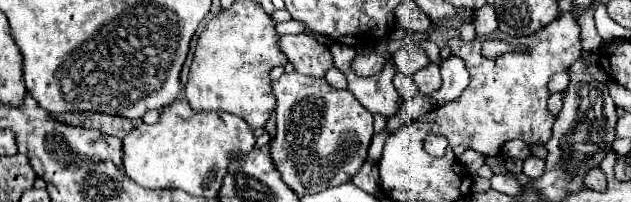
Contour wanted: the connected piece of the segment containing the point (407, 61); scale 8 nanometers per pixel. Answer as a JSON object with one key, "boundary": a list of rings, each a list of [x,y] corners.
{"boundary":[[[408,45],[400,51],[396,51],[392,55],[392,65],[398,73],[404,73],[404,75],[414,75],[416,71],[420,71],[422,67],[426,67],[430,63],[430,59],[426,57],[426,53],[420,49],[420,47],[414,47],[414,45]]]}

